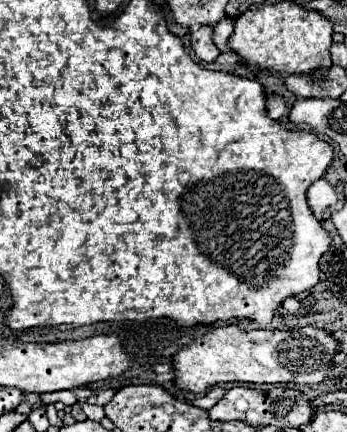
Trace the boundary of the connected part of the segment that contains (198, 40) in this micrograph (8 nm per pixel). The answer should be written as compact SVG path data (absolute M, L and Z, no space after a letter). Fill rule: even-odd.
M213 26L195 28L191 32L191 44L193 44L193 50L199 56L199 60L211 62L221 54L219 48L213 44Z

